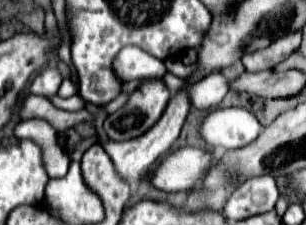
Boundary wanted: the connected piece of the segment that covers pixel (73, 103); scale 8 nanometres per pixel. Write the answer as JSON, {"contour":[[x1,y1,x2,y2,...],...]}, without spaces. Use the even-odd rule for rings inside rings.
{"contour":[[55,95,55,97,51,97,51,101,53,101,55,107,65,109,65,111,81,111,81,109,85,109,85,99,81,95,73,95,73,97,67,97,67,99]]}

